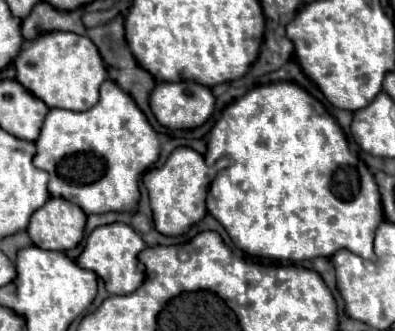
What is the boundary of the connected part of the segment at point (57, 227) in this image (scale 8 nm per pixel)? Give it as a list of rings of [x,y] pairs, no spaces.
[[[49,198],[29,220],[27,232],[43,250],[75,248],[85,230],[85,212],[65,198]]]

